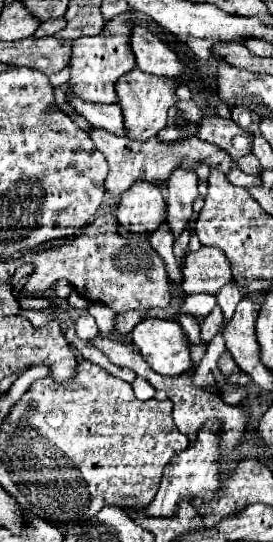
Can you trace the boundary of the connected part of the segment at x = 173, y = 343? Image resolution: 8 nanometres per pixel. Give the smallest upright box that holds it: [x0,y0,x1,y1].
[133,319,193,375]

